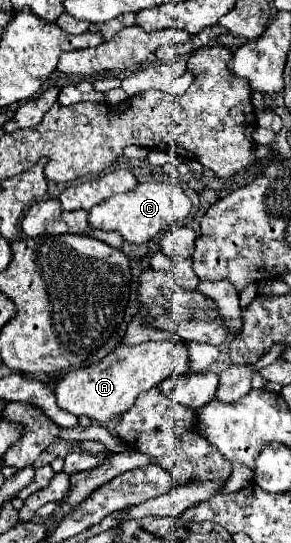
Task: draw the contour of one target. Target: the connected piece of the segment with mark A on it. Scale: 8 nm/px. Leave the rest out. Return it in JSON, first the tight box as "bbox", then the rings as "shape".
{"bbox":[54,342,190,424],"shape":[[[148,342],[140,346],[120,346],[110,352],[102,362],[64,374],[62,380],[56,382],[54,394],[62,410],[74,416],[88,416],[100,424],[108,424],[128,412],[140,392],[160,386],[172,374],[186,372],[190,372],[190,366],[188,348],[184,344]]]}

